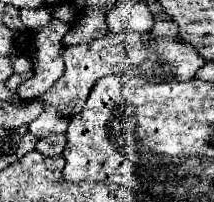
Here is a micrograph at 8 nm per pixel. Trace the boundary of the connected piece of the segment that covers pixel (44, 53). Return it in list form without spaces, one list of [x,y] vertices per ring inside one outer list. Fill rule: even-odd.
[[[51,19],[45,29],[35,33],[33,41],[33,77],[23,81],[17,87],[21,99],[33,99],[49,91],[51,85],[63,75],[63,57],[61,57],[61,39],[71,27],[59,19]]]

